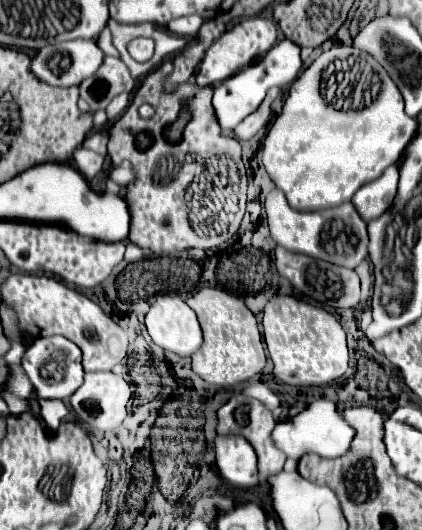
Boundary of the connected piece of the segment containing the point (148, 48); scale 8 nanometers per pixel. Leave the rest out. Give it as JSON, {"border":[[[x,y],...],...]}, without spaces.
{"border":[[[135,38],[129,42],[129,54],[137,62],[147,62],[153,56],[153,40],[151,38]]]}

